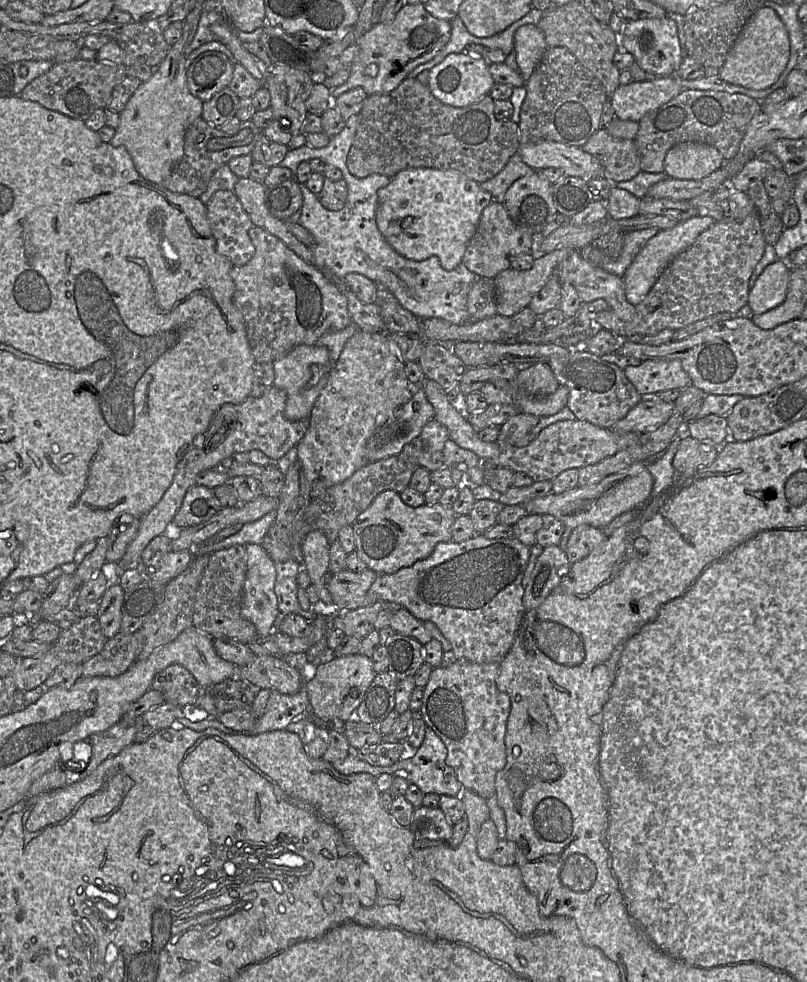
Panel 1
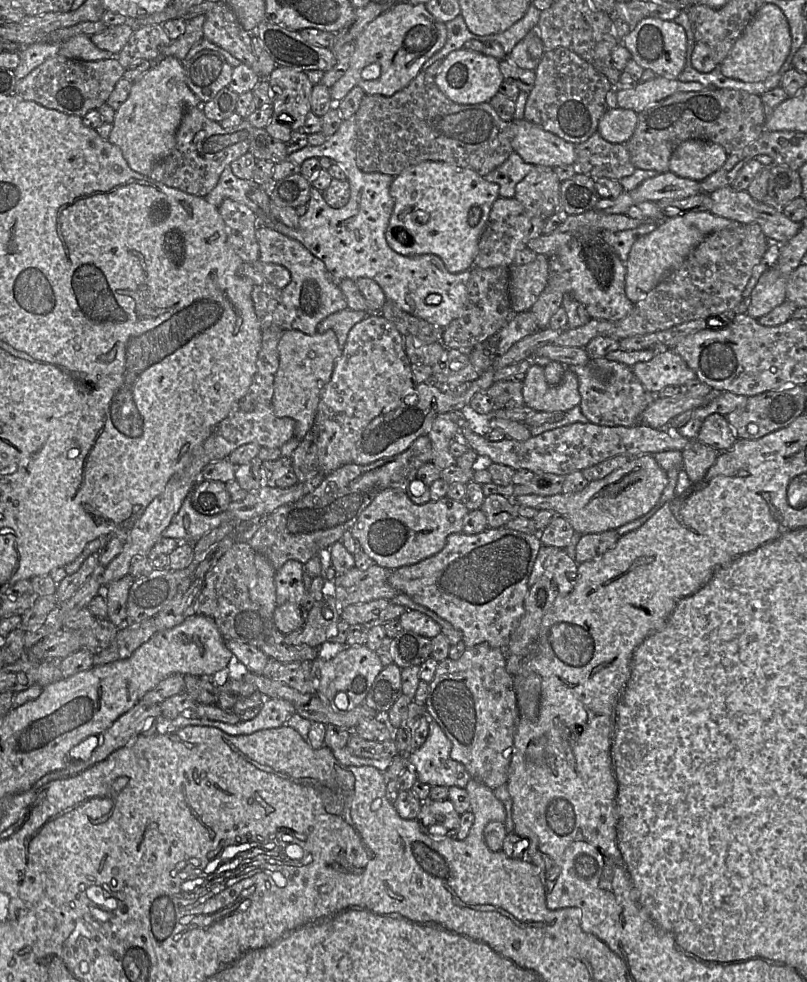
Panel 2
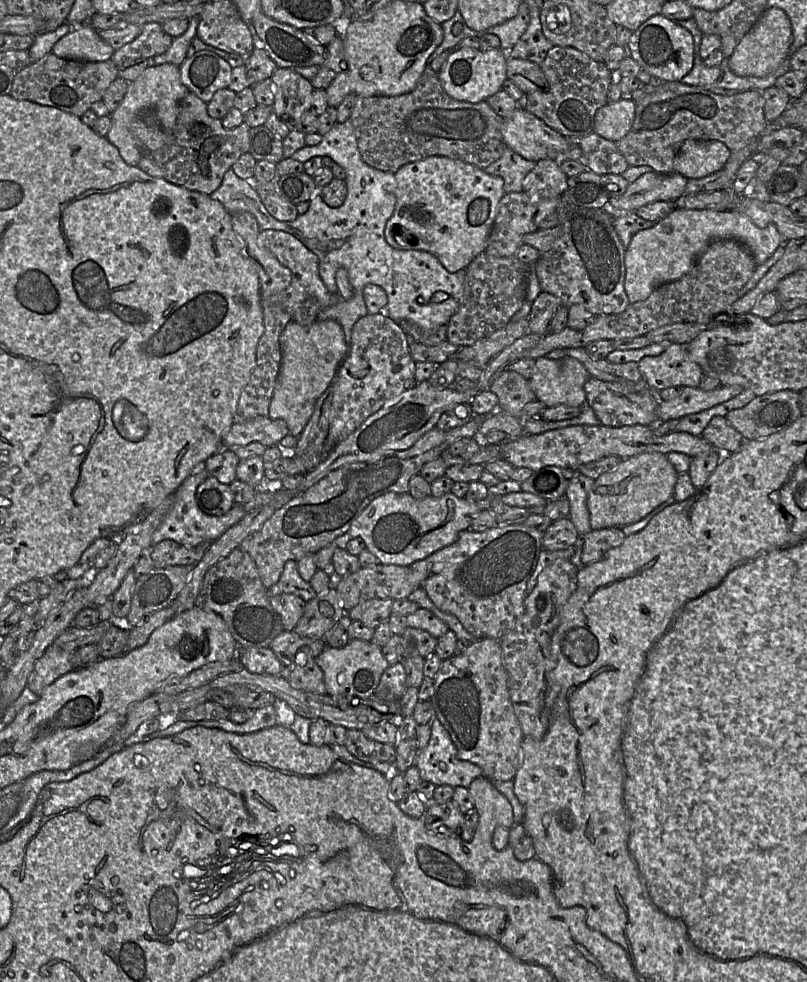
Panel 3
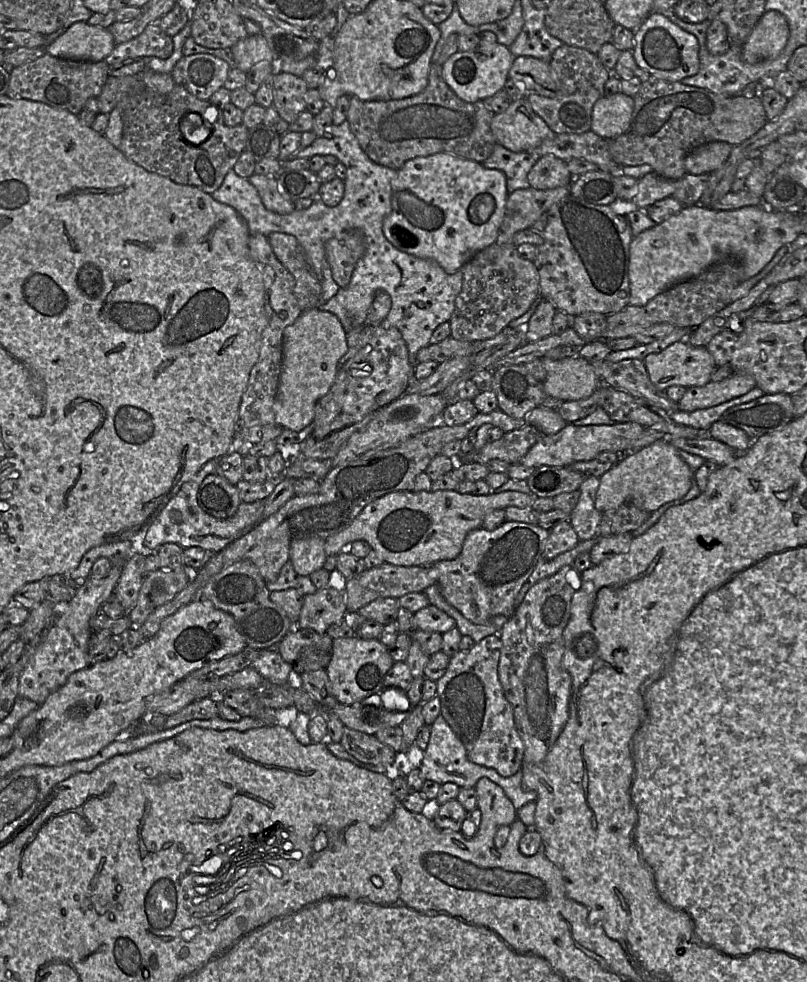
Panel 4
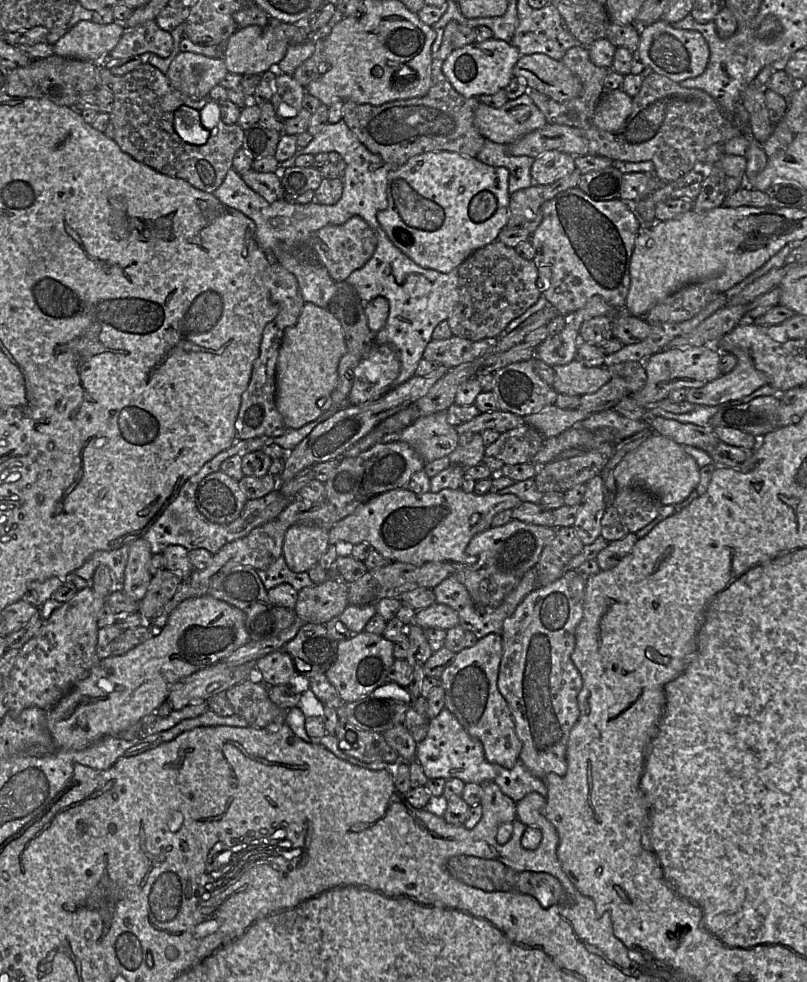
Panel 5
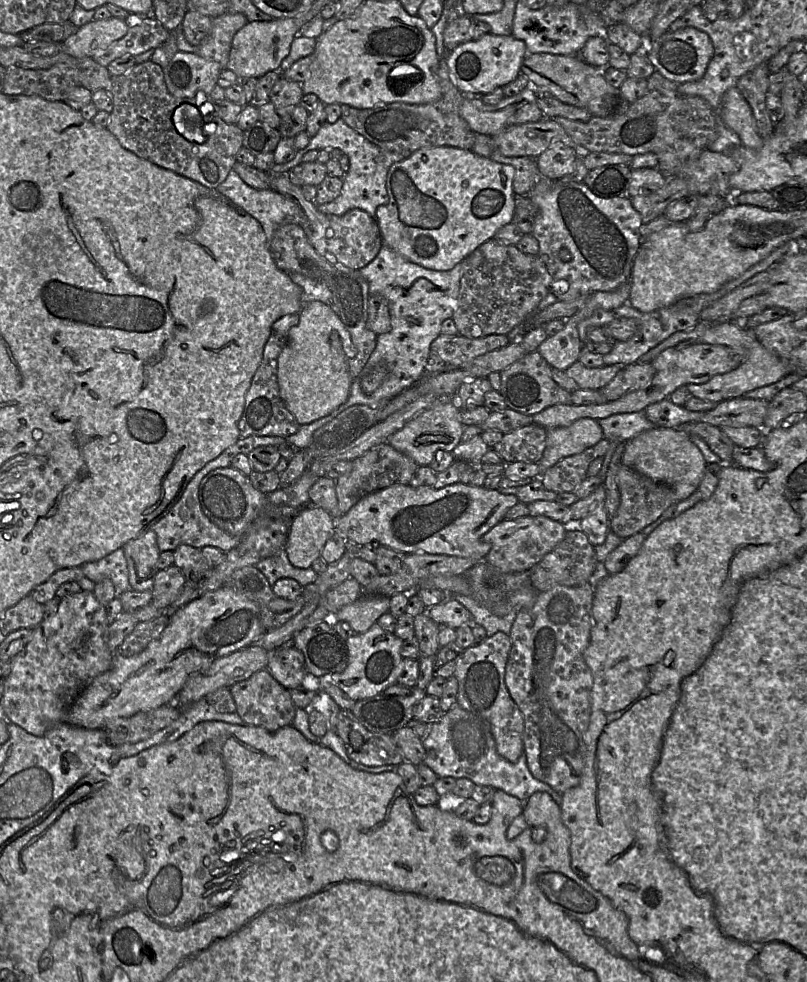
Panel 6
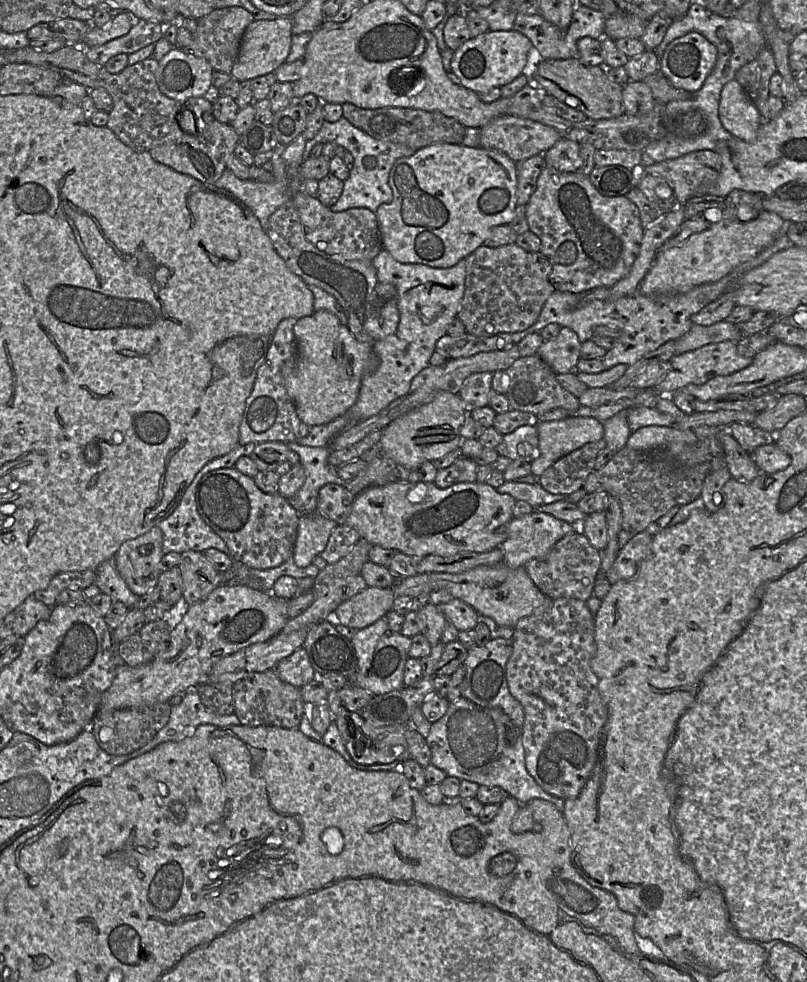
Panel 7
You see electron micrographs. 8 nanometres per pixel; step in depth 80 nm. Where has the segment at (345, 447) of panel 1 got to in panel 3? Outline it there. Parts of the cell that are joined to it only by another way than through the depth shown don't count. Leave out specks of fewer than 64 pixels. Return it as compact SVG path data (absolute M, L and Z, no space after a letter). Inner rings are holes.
M381 313L367 314L353 325L347 354L332 381L329 429L325 440L327 453L369 416L393 405L403 393L417 384L414 376L416 363L409 352L409 341L398 322ZM362 361L368 363L368 373L361 378L353 377L350 369Z

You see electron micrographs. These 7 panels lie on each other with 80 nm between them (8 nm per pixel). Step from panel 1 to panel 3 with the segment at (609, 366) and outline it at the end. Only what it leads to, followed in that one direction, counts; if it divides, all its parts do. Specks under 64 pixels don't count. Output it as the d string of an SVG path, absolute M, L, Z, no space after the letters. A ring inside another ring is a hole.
M590 377L584 385L586 404L593 410L601 425L622 427L633 425L654 426L658 422L657 407L660 401L650 394L639 394L624 383L606 382Z

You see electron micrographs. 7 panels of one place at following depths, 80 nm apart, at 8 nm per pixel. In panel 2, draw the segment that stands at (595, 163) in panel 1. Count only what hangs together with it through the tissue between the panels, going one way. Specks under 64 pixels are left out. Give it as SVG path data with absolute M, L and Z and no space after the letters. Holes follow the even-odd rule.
M525 119L515 120L515 124L516 134L512 139L512 147L526 163L552 168L560 165L576 165L575 144L567 142Z

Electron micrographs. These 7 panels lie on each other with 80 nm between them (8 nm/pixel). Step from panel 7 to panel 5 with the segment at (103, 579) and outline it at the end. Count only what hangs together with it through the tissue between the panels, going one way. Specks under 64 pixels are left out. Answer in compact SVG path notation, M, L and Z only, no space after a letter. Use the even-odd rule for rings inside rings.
M129 544L123 545L120 548L111 551L96 551L85 561L81 567L76 569L73 573L90 582L96 568L99 565L105 565L111 571L111 575L115 581L115 586L119 587L124 579L128 554Z

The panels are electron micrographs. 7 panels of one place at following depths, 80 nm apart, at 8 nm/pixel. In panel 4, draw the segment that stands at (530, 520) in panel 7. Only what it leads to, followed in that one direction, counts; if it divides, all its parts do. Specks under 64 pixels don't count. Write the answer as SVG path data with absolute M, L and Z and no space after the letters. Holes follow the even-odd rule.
M505 521L494 530L476 528L465 537L460 554L452 560L442 560L433 564L438 571L437 584L442 596L466 619L477 625L486 624L497 615L510 618L516 610L516 597L542 557L549 530L538 525L517 521Z

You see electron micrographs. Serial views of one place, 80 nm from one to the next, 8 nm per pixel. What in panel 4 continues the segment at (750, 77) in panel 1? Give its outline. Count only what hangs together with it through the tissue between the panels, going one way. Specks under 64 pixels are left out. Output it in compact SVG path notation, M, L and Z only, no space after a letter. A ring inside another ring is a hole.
M765 11L741 46L741 57L749 64L777 58L789 38L789 26L783 14Z

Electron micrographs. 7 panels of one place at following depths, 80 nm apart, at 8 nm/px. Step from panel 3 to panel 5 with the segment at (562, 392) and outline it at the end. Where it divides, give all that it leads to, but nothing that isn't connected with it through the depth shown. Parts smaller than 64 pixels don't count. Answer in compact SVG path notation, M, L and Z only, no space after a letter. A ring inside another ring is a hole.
M574 359L561 366L552 366L555 377L552 388L558 394L582 396L592 394L608 383L612 376L605 365L589 367Z

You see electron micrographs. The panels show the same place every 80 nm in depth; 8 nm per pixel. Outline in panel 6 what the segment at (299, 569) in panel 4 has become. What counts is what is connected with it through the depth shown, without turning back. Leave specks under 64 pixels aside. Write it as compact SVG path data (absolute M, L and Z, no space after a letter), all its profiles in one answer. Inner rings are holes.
M312 504L301 509L291 519L284 549L290 563L296 568L310 568L334 533L335 519L328 512Z

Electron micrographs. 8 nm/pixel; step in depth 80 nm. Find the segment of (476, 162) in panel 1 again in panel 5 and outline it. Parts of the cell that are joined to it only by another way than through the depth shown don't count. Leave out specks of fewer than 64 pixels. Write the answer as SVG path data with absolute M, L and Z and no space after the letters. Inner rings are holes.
M433 59L432 84L425 96L395 100L379 106L345 101L342 120L370 152L390 164L400 166L413 156L435 151L476 157L486 140L474 124L479 97L465 98L459 94L444 75L443 63L441 59Z

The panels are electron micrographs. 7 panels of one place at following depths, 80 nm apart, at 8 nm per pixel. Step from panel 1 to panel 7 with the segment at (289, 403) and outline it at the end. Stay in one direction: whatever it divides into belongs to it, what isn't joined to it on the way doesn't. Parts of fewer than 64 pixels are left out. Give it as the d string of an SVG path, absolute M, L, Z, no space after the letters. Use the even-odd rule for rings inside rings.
M317 310L312 315L298 319L293 327L297 343L297 358L289 375L285 377L286 390L293 400L298 417L306 425L326 424L343 415L357 401L361 380L379 366L373 345L359 342L338 317L326 310Z

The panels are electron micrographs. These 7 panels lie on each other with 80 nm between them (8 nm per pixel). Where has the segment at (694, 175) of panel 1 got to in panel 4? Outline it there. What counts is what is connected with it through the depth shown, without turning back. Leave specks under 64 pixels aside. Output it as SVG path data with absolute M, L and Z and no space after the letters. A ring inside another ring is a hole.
M713 141L693 149L685 158L686 172L693 175L711 174L729 158L732 145Z

